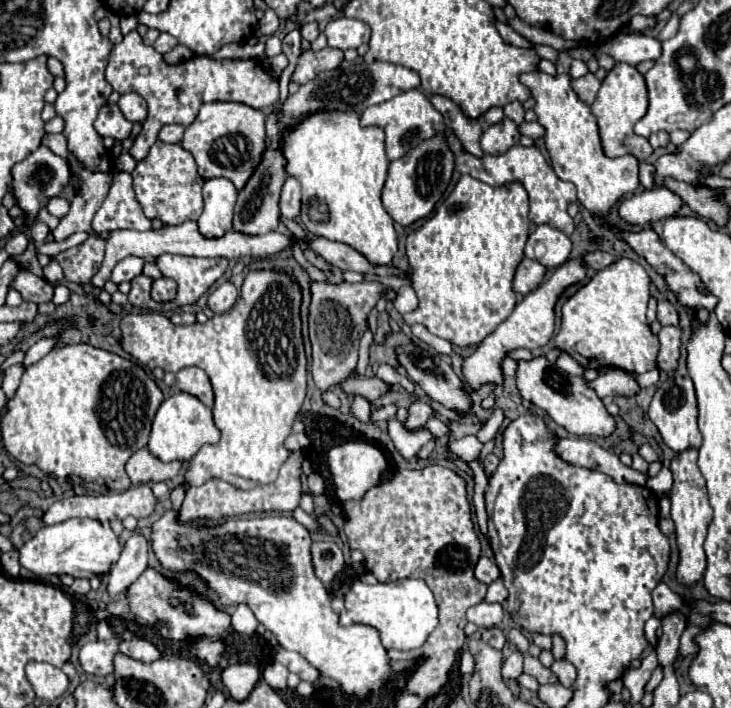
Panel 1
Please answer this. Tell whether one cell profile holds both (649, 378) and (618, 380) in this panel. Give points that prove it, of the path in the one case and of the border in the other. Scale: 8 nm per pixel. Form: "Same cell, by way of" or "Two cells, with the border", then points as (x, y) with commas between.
Two cells, with the border (630, 374), (640, 384), (641, 388)

